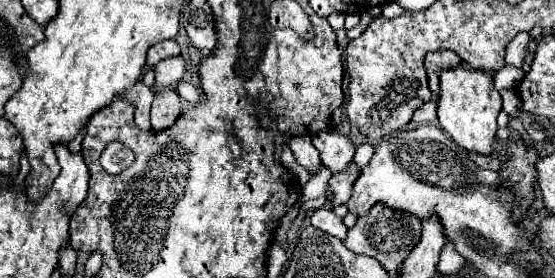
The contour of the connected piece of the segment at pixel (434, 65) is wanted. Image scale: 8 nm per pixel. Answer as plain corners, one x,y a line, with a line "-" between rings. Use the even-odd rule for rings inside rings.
434,51
424,57
424,67
428,75
428,85
434,95
438,95
438,71
440,69
450,69
454,65
460,65
460,57
454,55
452,51

